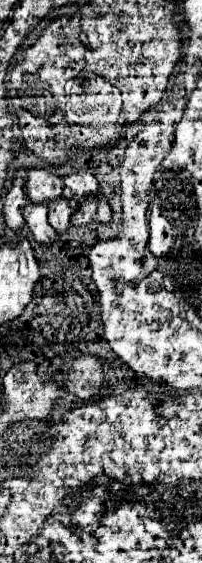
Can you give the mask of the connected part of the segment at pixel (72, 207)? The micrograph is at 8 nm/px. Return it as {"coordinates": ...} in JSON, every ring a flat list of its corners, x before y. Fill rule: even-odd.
{"coordinates":[[60,197,58,201,50,203,48,205,48,221,50,225,58,231,58,233,64,233,68,231,70,227,70,217,78,211,78,203,74,199,66,199,66,197]]}

